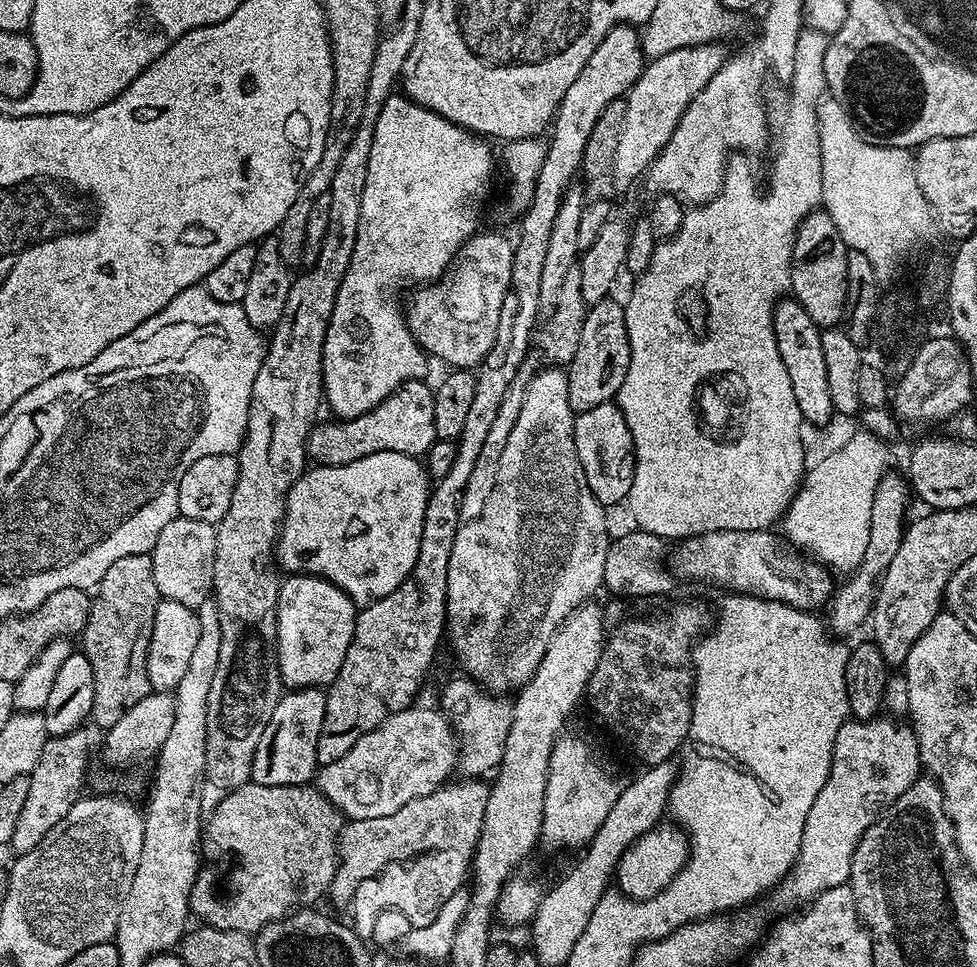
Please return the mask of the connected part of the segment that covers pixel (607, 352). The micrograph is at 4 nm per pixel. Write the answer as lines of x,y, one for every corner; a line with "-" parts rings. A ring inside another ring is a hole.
612,299
599,300
587,309
588,313
580,324
580,337
576,340
576,349
571,349
570,359
566,364
570,406
576,414
615,401
626,378
626,370
630,366
632,355
630,338
626,334
624,304

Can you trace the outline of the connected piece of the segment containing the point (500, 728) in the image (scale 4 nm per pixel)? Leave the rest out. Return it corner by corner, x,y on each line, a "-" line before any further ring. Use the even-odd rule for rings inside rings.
460,674
444,688
440,696
439,711
448,717
448,723
454,726
454,735
458,741
456,768
464,778
484,778
495,773
502,762
506,750
506,737
510,735
512,704
507,699
480,687
475,680

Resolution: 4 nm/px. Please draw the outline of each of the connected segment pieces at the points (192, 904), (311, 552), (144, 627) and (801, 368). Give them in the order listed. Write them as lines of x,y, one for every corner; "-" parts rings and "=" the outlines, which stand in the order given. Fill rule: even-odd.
249,782
229,792
209,816
212,817
207,817
202,828
202,856
206,863
197,872
188,898
191,915
200,919
197,921
210,928
255,934
270,922
307,909
323,896
325,899
336,873
342,817
319,788
308,784
262,786
=
379,452
378,454
370,454
366,458
358,458
349,464
326,464
309,467
293,482
292,489
288,491
288,496
284,500
284,518
278,533
280,564
285,568
285,573
288,574
320,576
323,580
329,580
334,586
342,589
352,600
352,603
357,606
371,604
374,600
386,598
386,594
390,594
403,580
407,580
412,575
412,567
420,557
420,539
428,509
429,493
430,477
425,465
417,457
407,456
401,452
=
130,554
126,558
118,558
118,562
114,562
106,574
102,574
94,589
92,609
82,633
82,651
86,658
90,658
90,670
94,670
94,702
90,720
101,730
112,728
114,722
118,722
118,718
130,710
130,706
138,706
138,702
142,702
142,698
152,691
150,678
146,674
146,654
150,650
150,634
154,630
154,610
160,599
158,586
154,586
152,557
148,554
=
794,298
780,301
774,317
776,341
786,366
786,374
790,374
790,387
794,389
794,398
798,401
798,410
802,414
805,425
820,424
826,426
833,418
834,409
830,402
830,385
826,376
826,361
822,355
821,329
806,314
806,310

